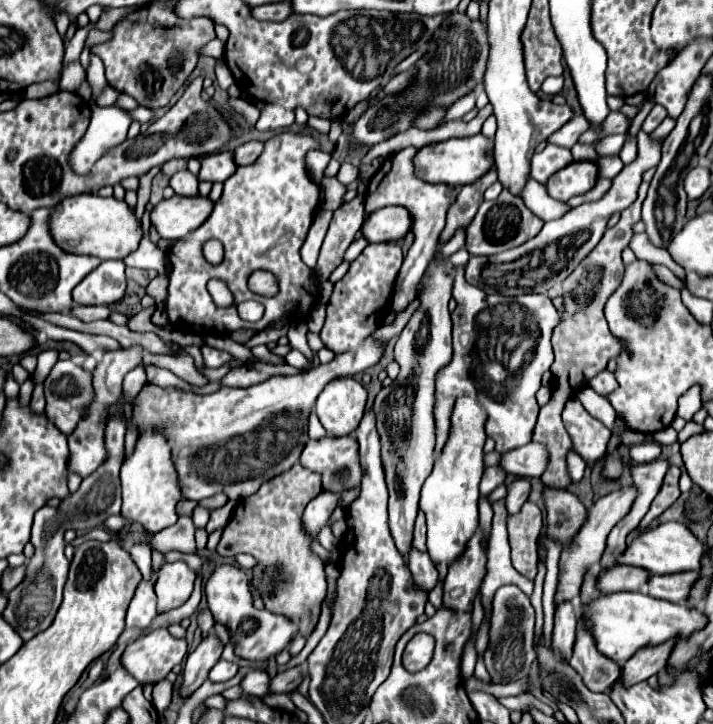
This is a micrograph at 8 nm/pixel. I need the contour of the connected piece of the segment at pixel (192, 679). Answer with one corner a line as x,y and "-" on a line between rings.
210,634
200,642
200,646
186,658
186,666
182,672
182,686
180,686
180,698
190,698
208,678
208,672
214,668
214,664
222,656
222,644
220,640

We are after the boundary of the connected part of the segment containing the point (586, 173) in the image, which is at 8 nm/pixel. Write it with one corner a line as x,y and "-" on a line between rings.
572,162
548,178
546,192
556,200
570,200
572,196
586,194
588,190
592,190
596,180
598,180
596,162

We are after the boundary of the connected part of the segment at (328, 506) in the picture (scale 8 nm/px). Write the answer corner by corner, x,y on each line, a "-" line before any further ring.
322,492
306,506
302,516
302,526
306,528
308,536
316,538
316,532
320,532
320,528
330,520
336,504
338,496
334,492

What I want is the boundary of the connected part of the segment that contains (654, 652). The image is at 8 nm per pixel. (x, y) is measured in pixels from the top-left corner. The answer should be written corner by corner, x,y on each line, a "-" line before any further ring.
668,640
664,644
640,648
640,652
636,652
636,656
632,656
624,664
624,674
620,676
618,682
628,682
628,686
630,686
630,684
648,680
650,676
658,674
660,670
666,668
668,658
670,658
674,646
676,646
676,642

